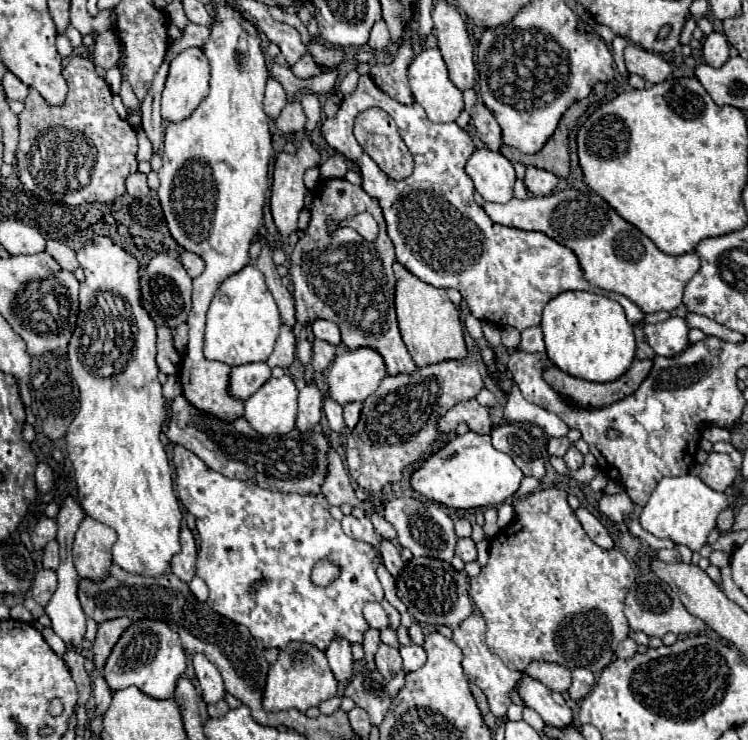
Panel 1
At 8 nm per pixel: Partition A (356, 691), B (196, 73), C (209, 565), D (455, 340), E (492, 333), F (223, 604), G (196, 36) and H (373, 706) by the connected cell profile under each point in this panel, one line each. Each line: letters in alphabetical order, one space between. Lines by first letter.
A H
B
C F
D
E
G

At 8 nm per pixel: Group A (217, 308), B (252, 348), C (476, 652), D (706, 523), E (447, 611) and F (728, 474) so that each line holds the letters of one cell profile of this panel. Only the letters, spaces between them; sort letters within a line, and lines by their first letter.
A B
C
D
E
F

